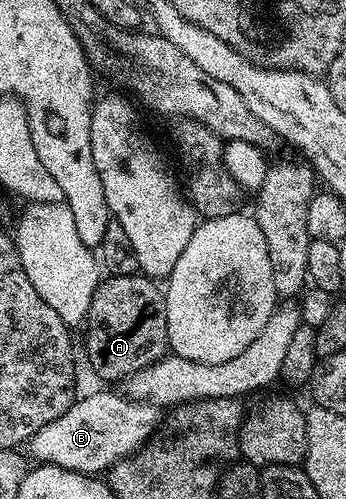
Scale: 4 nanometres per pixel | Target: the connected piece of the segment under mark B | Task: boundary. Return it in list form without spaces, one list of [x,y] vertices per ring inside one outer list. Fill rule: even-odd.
[[[124,393],[118,394],[89,394],[86,398],[78,397],[59,420],[51,420],[51,424],[43,424],[39,432],[29,439],[27,450],[37,457],[38,463],[46,466],[58,466],[67,468],[71,472],[80,474],[100,475],[108,471],[119,460],[123,460],[128,454],[134,454],[140,450],[146,442],[154,437],[153,429],[157,426],[158,407],[154,406],[151,401],[134,401],[126,397]]]

